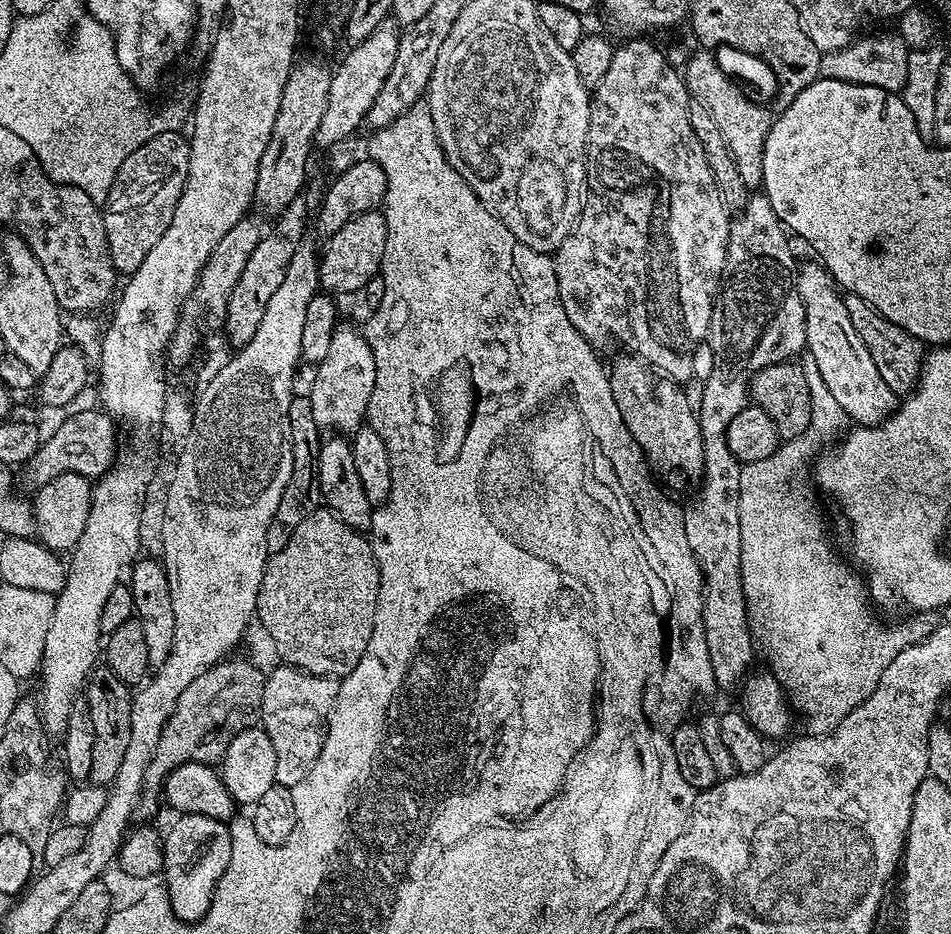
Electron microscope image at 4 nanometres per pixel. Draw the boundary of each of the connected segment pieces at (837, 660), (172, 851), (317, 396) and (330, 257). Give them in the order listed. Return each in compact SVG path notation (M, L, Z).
M805 355L803 359L802 367L806 374L806 382L810 382L810 406L812 407L810 431L801 439L789 439L787 442L781 443L776 452L770 454L770 458L764 458L762 462L743 465L740 469L740 581L744 591L744 607L748 609L748 623L754 626L754 636L759 647L760 644L764 647L764 656L768 659L769 666L772 667L771 675L782 689L783 695L790 701L791 707L793 704L810 723L817 724L820 727L817 729L828 730L839 724L842 718L846 718L846 714L850 714L850 710L854 710L861 702L870 698L870 694L878 686L886 666L890 666L890 662L903 648L908 648L912 644L917 644L919 640L926 639L932 633L934 620L931 615L916 614L912 616L913 620L909 624L883 624L876 617L875 610L868 605L868 592L864 589L863 582L842 561L836 560L835 554L832 553L832 544L827 540L828 532L824 529L824 516L820 513L815 498L812 497L811 486L808 485L808 463L816 456L816 444L828 444L832 439L835 441L849 427L850 421L848 415L842 410L842 406L838 406L834 394L830 394L826 382L822 382L822 373L818 371L814 358Z
M183 814L175 817L176 821L168 828L168 833L163 833L164 841L164 867L162 869L162 880L166 885L168 897L173 902L173 908L182 916L194 914L201 916L205 914L212 901L212 892L216 888L216 882L220 879L230 860L230 842L233 839L233 833L228 833L229 825L222 820L206 818L202 814Z
M337 326L330 338L330 350L326 358L315 365L316 377L312 389L306 392L310 410L314 410L314 422L324 434L352 434L365 423L368 403L376 377L374 356L364 341L363 331L357 328Z
M380 210L364 212L355 216L346 226L338 229L333 236L323 241L322 251L318 256L320 266L320 288L325 293L359 293L370 278L380 274L380 263L386 250L386 222Z

